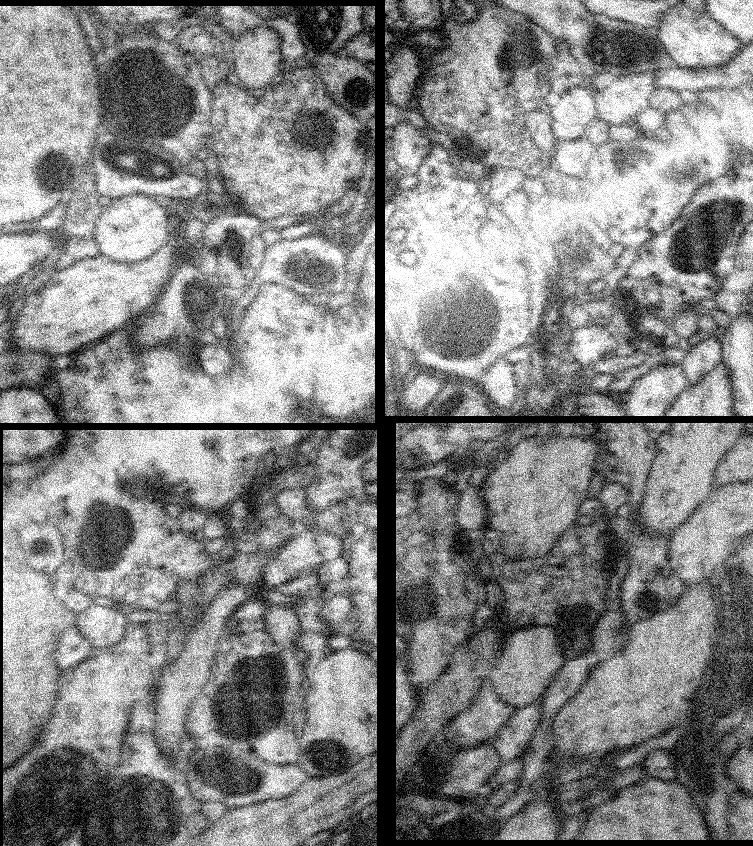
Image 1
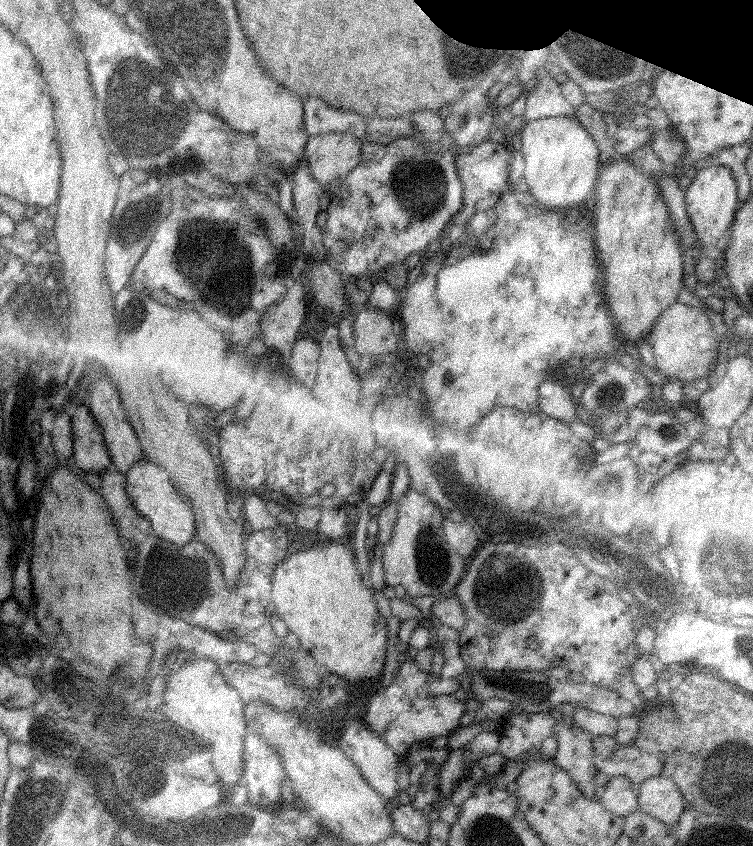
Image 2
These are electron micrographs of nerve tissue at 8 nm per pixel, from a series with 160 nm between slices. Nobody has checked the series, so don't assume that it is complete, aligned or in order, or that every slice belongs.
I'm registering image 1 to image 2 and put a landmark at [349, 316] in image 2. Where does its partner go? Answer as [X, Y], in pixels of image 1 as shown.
[255, 546]

